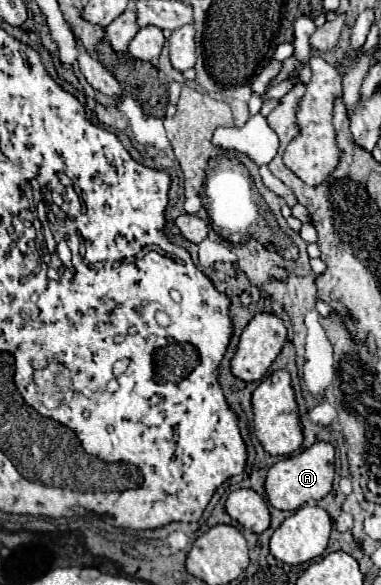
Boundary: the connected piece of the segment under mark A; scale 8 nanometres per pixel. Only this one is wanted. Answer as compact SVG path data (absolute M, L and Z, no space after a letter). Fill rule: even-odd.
M317 442L311 448L305 448L301 454L283 458L269 468L265 490L269 504L277 510L297 510L307 500L321 500L333 488L335 478L335 448L329 442Z

